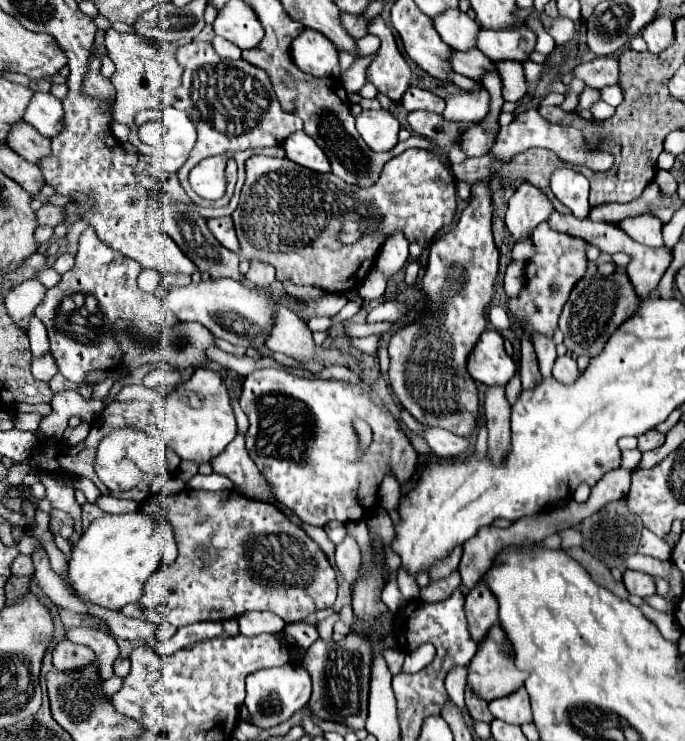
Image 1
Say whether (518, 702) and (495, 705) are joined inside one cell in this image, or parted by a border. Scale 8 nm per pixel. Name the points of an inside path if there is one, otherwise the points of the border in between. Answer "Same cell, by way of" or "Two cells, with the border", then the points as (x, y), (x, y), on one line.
Same cell, by way of (506, 704)

